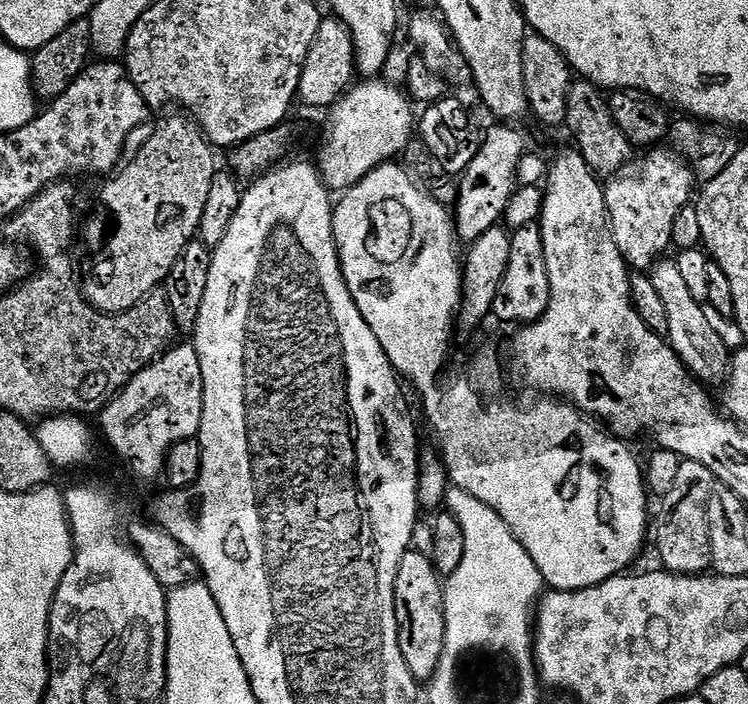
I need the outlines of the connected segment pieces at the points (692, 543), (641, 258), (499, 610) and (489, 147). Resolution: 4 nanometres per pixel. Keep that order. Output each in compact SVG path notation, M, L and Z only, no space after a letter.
M682 460L682 467L674 478L674 487L660 501L660 513L654 516L654 540L660 555L663 571L675 572L678 576L699 576L712 567L710 554L710 522L708 507L710 494L714 494L716 475L702 462Z
M656 146L645 156L648 157L641 164L633 163L626 174L609 179L604 190L614 242L629 269L640 274L655 268L667 253L664 251L672 248L674 218L678 218L678 210L689 207L694 196L692 166L677 152Z
M449 487L446 508L462 526L466 555L444 586L444 648L534 648L534 609L545 587L534 558L510 534L510 526L474 494Z
M500 122L487 133L483 133L478 154L474 162L459 177L460 197L454 207L456 235L461 241L471 242L482 238L486 230L497 227L504 219L504 211L510 202L513 192L518 187L516 171L523 158L530 151L528 136L519 132L519 127L508 122Z

